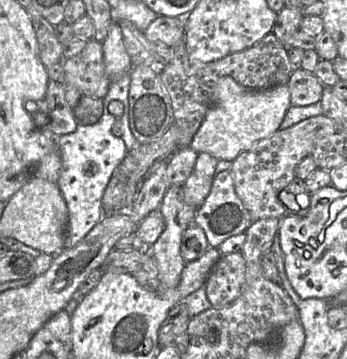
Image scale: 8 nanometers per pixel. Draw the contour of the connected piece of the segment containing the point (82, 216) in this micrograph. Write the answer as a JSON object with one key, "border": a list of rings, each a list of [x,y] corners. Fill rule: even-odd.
{"border":[[[128,72],[110,83],[109,91],[102,99],[103,113],[98,122],[91,125],[78,124],[73,133],[59,136],[61,169],[57,185],[66,202],[69,214],[64,248],[76,246],[102,219],[102,197],[114,170],[122,162],[128,151],[141,145],[135,139],[129,126],[128,92],[130,81],[131,72]],[[112,101],[122,103],[123,113],[120,117],[116,117],[109,112],[108,107]],[[116,122],[121,123],[121,137],[116,137],[111,132],[111,128]]]}

